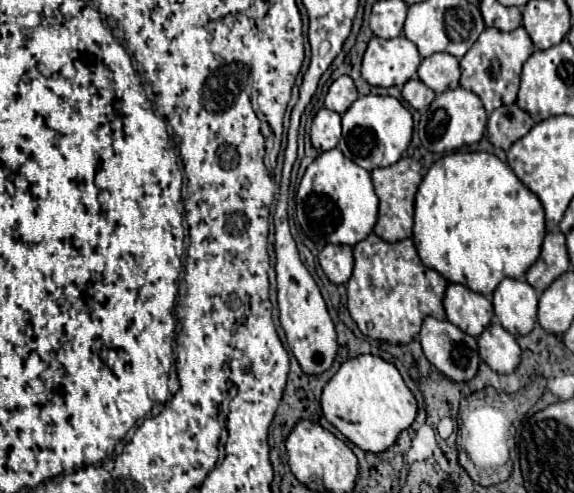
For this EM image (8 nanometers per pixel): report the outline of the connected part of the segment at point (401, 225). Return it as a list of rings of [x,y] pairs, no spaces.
[[[400,158],[400,162],[388,168],[376,168],[372,172],[372,184],[380,198],[380,212],[378,222],[374,226],[374,234],[378,234],[386,242],[400,242],[412,238],[412,216],[414,216],[414,200],[418,186],[422,182],[422,166],[414,158]]]

